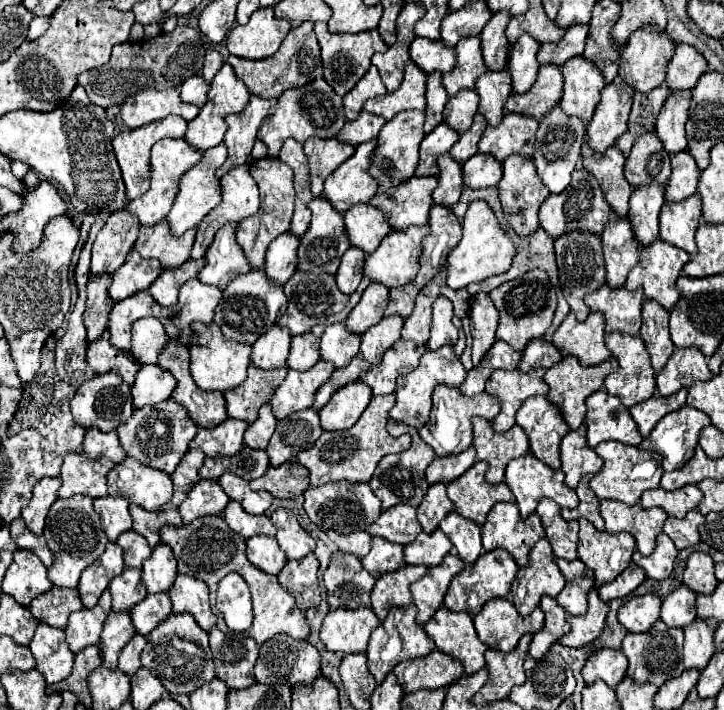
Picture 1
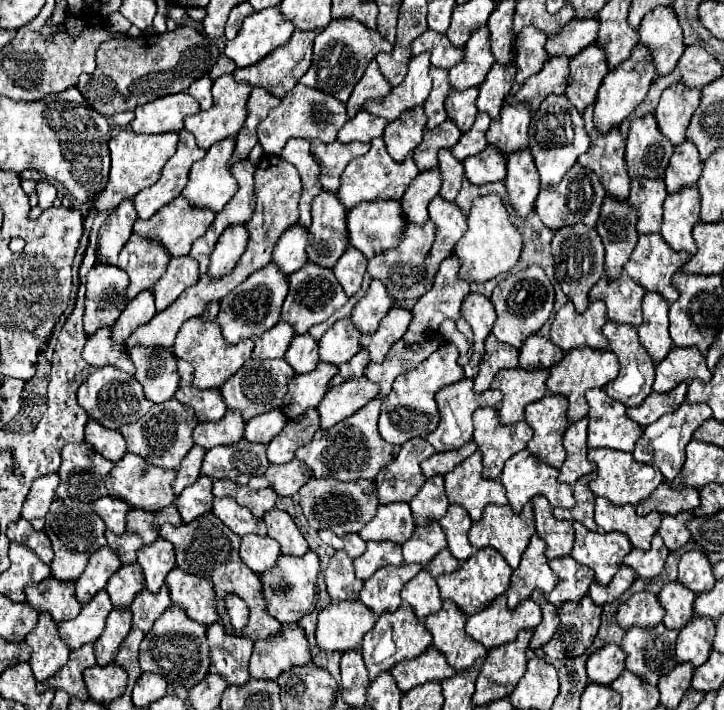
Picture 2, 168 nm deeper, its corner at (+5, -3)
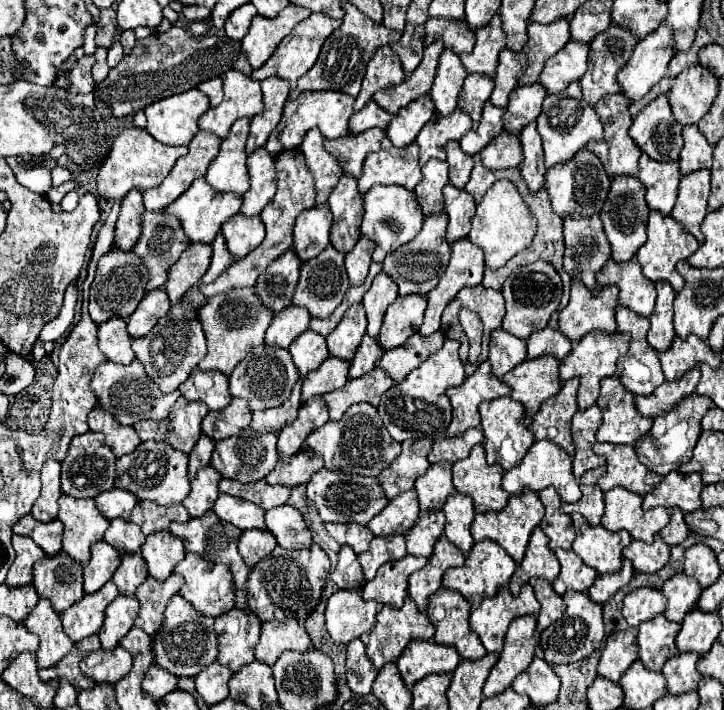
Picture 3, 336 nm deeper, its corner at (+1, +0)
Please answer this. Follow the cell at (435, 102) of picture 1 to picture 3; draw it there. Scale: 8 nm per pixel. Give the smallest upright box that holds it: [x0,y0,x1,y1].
[430,49,466,115]

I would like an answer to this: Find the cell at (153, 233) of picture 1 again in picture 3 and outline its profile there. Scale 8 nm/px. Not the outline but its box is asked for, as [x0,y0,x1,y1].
[164,177,242,243]

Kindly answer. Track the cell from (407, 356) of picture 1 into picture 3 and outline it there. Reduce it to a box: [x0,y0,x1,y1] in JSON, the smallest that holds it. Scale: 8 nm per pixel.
[378,333,444,383]

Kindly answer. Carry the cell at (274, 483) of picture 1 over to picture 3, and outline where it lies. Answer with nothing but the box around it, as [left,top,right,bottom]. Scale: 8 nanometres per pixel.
[266,451,324,487]

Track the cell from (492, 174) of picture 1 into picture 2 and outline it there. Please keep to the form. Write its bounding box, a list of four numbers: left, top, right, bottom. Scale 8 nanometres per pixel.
[464,146,506,186]

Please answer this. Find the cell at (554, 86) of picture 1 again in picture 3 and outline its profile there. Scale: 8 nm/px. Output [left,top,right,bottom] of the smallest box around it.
[540,43,588,93]

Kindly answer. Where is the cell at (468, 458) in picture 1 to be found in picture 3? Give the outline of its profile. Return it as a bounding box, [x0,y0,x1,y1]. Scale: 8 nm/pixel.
[428,429,484,463]

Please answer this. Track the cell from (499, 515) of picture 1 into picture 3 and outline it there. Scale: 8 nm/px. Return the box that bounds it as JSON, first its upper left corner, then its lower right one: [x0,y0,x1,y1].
[472,491,544,565]

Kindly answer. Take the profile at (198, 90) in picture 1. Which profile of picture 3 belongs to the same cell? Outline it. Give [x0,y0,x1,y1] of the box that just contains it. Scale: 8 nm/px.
[200,77,224,105]

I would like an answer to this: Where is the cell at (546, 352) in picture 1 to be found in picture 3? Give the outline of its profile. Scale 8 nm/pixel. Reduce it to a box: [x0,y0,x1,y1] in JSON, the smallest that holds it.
[526,327,572,359]

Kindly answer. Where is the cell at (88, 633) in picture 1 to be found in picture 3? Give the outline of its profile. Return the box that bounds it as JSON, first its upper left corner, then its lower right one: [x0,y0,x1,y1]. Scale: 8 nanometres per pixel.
[60,581,118,643]

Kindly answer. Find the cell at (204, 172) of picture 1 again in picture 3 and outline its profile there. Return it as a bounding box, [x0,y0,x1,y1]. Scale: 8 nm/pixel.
[206,119,250,195]

